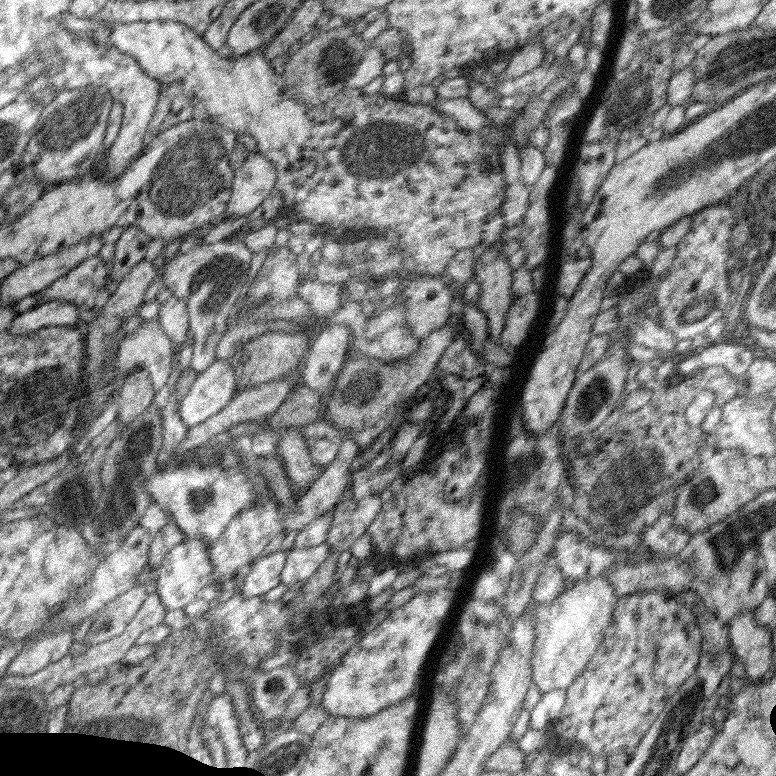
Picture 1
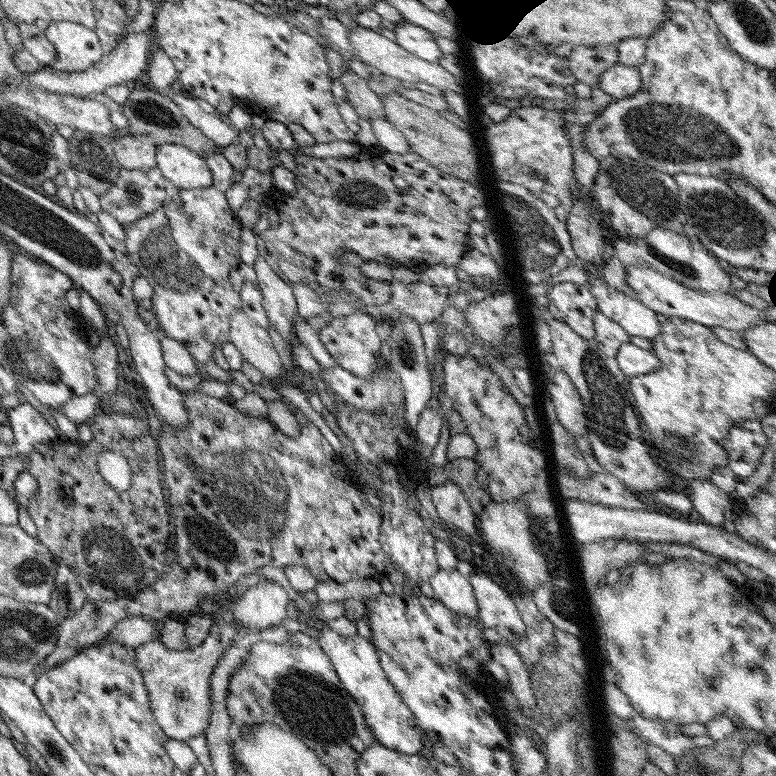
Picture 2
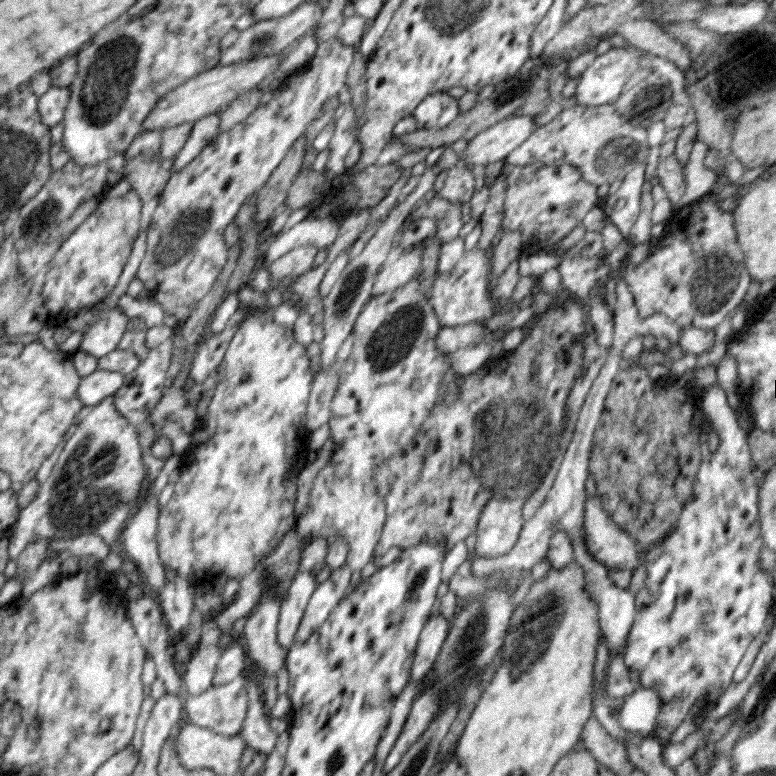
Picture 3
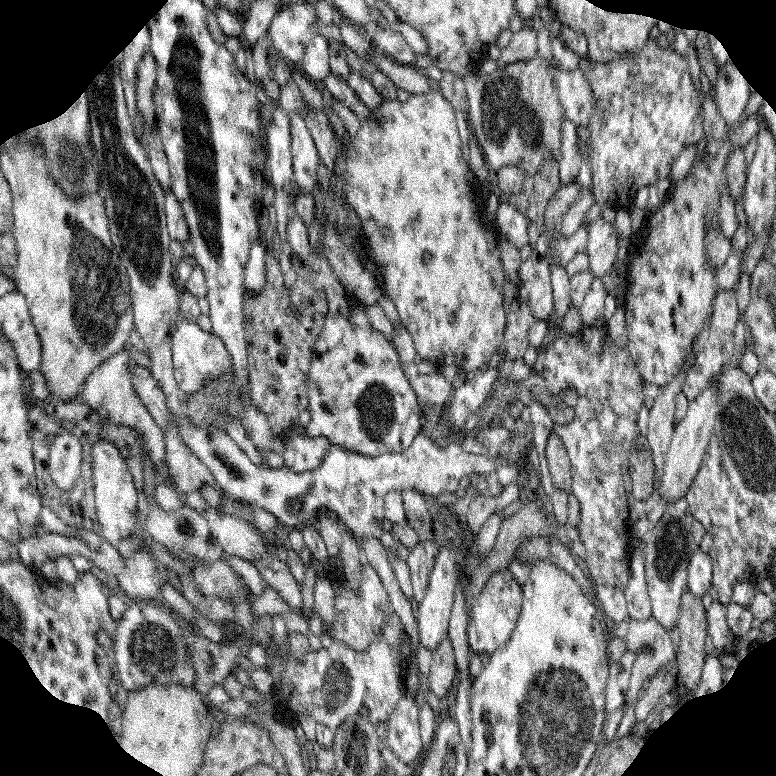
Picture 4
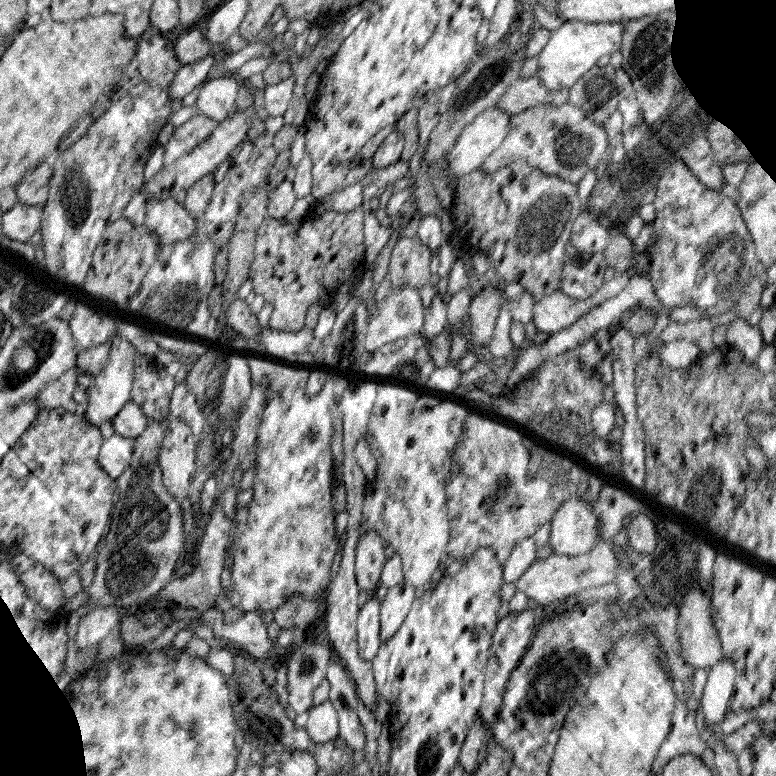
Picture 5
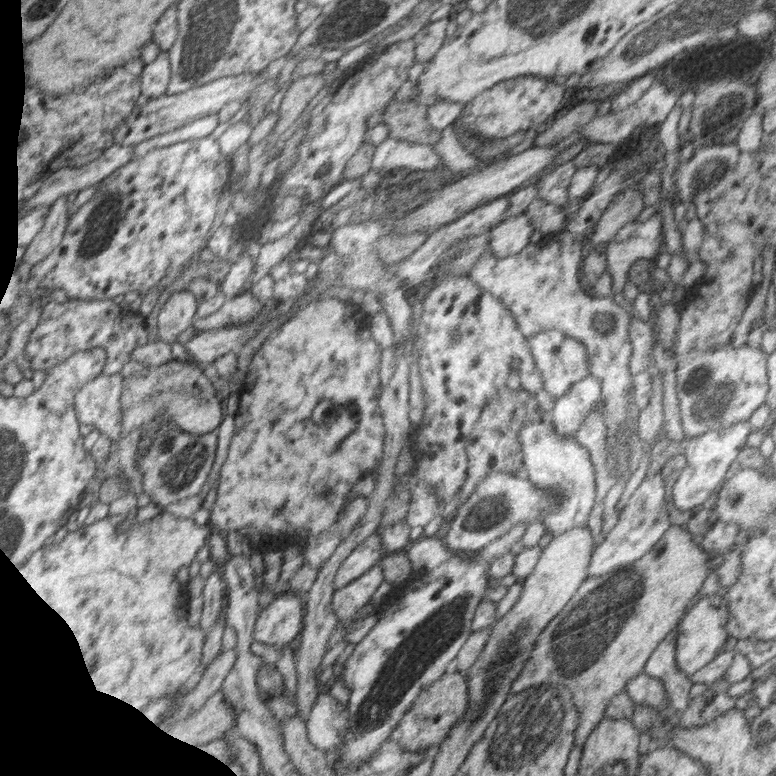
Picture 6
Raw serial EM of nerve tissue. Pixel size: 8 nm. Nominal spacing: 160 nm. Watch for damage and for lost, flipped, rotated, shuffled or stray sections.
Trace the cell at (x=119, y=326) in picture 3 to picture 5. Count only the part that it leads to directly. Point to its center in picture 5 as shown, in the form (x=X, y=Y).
(x=112, y=389)

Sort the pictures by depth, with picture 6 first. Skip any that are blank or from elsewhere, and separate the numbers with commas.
6, 4, 3, 5, 2, 1

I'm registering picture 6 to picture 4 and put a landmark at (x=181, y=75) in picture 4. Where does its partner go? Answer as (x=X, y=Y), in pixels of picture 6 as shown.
(x=387, y=705)

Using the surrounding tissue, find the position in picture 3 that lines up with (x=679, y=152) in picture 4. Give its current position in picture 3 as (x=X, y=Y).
(x=4, y=352)

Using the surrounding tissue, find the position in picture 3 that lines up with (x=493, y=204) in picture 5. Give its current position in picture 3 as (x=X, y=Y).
(x=524, y=185)

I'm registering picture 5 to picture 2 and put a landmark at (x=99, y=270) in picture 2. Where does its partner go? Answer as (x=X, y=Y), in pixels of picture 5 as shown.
(x=620, y=204)

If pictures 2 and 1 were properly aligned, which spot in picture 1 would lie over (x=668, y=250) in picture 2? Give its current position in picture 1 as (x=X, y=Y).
(x=34, y=181)

